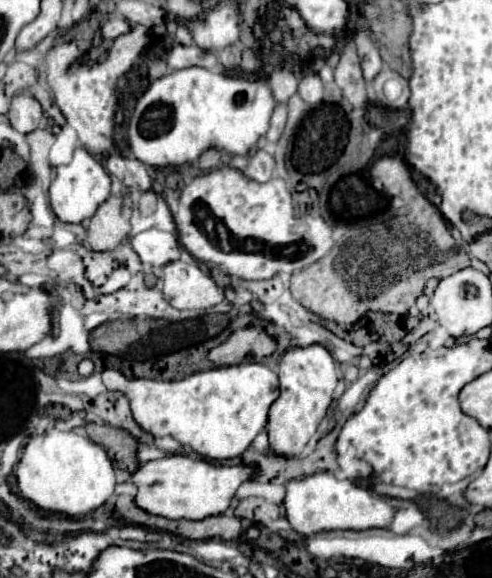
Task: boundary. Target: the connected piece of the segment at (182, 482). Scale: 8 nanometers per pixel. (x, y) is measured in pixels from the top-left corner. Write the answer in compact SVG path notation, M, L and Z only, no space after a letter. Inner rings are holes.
M182 454L166 456L162 460L140 464L132 474L132 482L138 486L136 504L148 514L158 514L170 520L204 520L218 516L230 508L236 490L256 476L256 464L216 466L206 460L192 460Z

